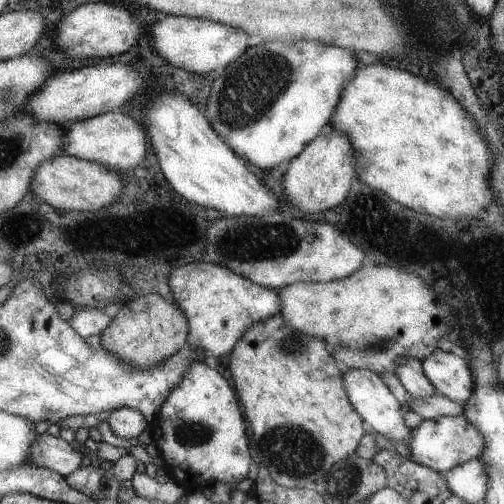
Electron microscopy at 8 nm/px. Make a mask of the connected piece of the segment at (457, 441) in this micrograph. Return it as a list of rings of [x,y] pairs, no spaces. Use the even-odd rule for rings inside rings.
[[[457,415],[433,420],[422,419],[415,428],[410,430],[405,445],[409,451],[409,460],[441,473],[469,459],[477,458],[483,451],[484,437],[477,428],[464,419],[463,415]]]

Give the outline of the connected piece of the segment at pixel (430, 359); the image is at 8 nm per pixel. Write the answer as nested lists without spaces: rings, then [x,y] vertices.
[[[437,348],[421,361],[425,376],[437,393],[460,405],[468,400],[473,382],[464,358]]]

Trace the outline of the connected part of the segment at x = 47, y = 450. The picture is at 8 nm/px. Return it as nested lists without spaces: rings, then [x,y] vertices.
[[[45,431],[30,444],[25,466],[46,468],[65,476],[79,467],[80,462],[81,455],[75,445]]]

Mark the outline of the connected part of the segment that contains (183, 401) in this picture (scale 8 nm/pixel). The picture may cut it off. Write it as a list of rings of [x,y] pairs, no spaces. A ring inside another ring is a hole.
[[[201,362],[189,363],[155,418],[155,428],[161,434],[155,434],[153,442],[161,452],[163,469],[171,480],[185,489],[190,484],[201,486],[201,482],[224,482],[234,488],[239,481],[247,478],[251,458],[237,399],[233,388],[223,380],[223,376],[219,376],[217,370]]]

